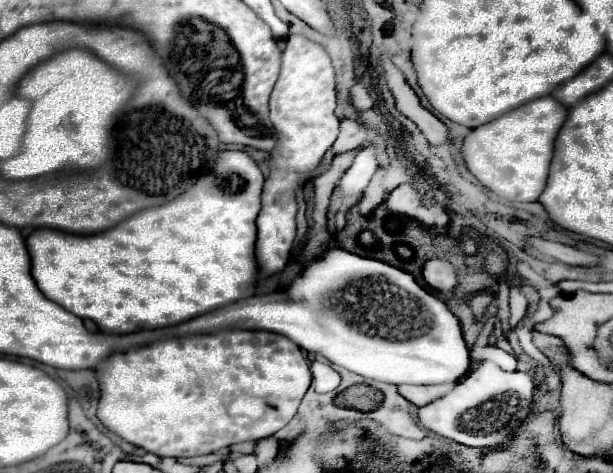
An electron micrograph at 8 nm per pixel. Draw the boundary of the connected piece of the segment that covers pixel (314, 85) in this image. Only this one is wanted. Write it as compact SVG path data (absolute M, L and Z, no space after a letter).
M290 35L284 55L278 83L270 97L270 121L278 135L278 145L270 153L270 177L262 191L262 215L258 215L258 241L256 259L262 275L274 275L288 263L294 239L296 239L296 185L300 175L314 169L322 155L332 147L338 137L338 119L334 115L336 91L334 91L334 67L330 55L320 43L306 39L304 35Z

